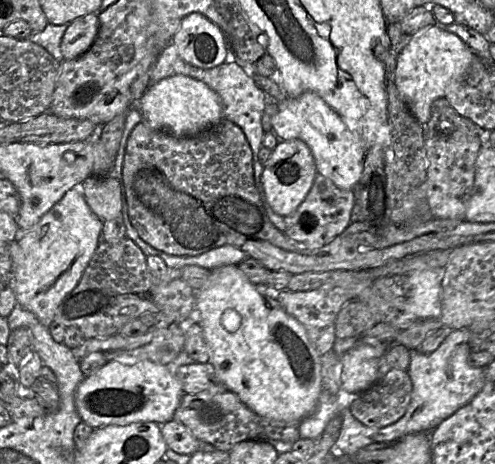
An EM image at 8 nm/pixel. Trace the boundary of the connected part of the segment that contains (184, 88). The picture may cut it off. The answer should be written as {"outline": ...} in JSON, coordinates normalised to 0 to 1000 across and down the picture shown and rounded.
{"outline":[[[349,162],[305,181],[279,220],[287,261],[356,295],[396,293],[451,256],[440,203],[412,177],[374,162]]]}

